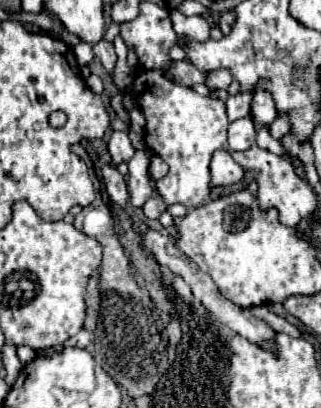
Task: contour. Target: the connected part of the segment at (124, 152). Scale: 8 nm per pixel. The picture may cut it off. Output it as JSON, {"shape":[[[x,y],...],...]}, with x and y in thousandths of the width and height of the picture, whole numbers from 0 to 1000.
{"shape":[[[355,324],[336,343],[336,373],[361,407],[380,397],[399,397],[417,382],[417,358],[405,348],[399,324]]]}

